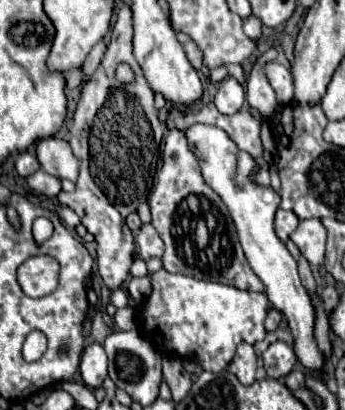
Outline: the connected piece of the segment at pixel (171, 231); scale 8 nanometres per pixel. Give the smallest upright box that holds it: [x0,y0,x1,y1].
[148,130,264,292]

